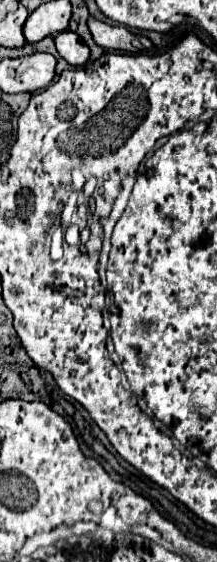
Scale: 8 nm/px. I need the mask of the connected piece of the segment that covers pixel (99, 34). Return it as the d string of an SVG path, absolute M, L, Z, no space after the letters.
M89 17L89 31L95 39L97 45L105 49L115 49L115 51L127 51L127 53L137 53L137 35L125 29L123 25L107 25L95 17Z

